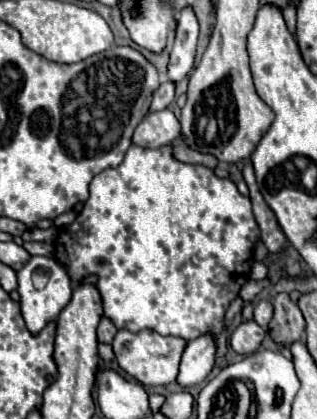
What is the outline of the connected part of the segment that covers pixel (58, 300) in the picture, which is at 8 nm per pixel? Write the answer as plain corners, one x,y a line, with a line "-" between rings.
31,257
25,267
17,273
19,275
19,297
21,297
21,315
27,323
27,329
31,335
37,335
49,321
55,321
59,311
69,303
71,299
71,281
63,265
59,265
53,257

